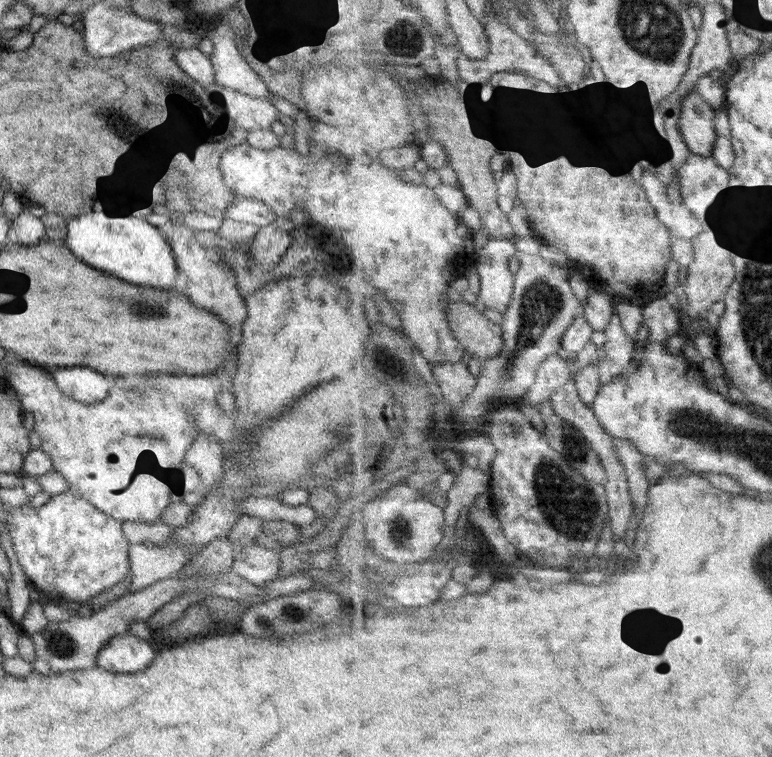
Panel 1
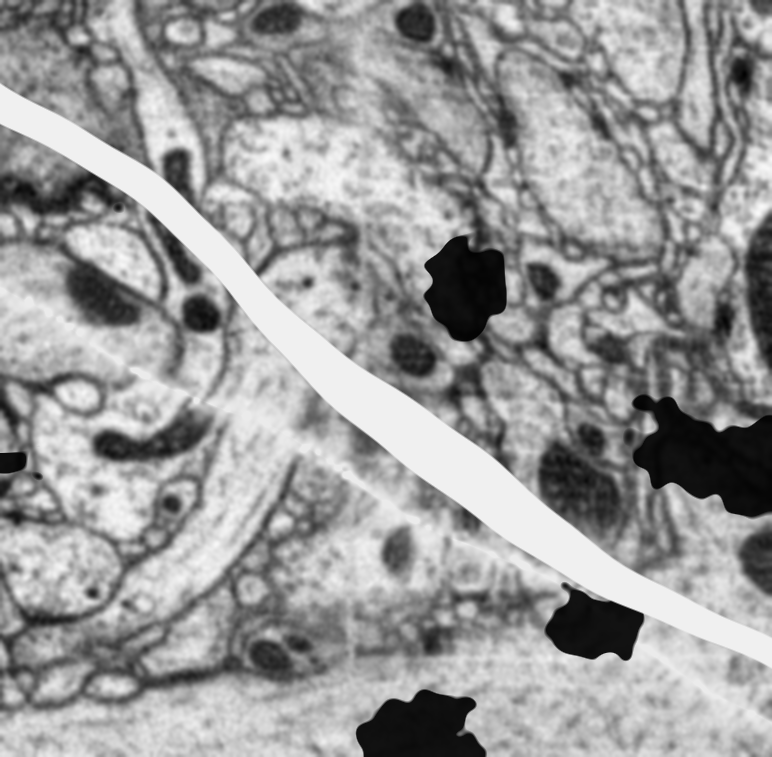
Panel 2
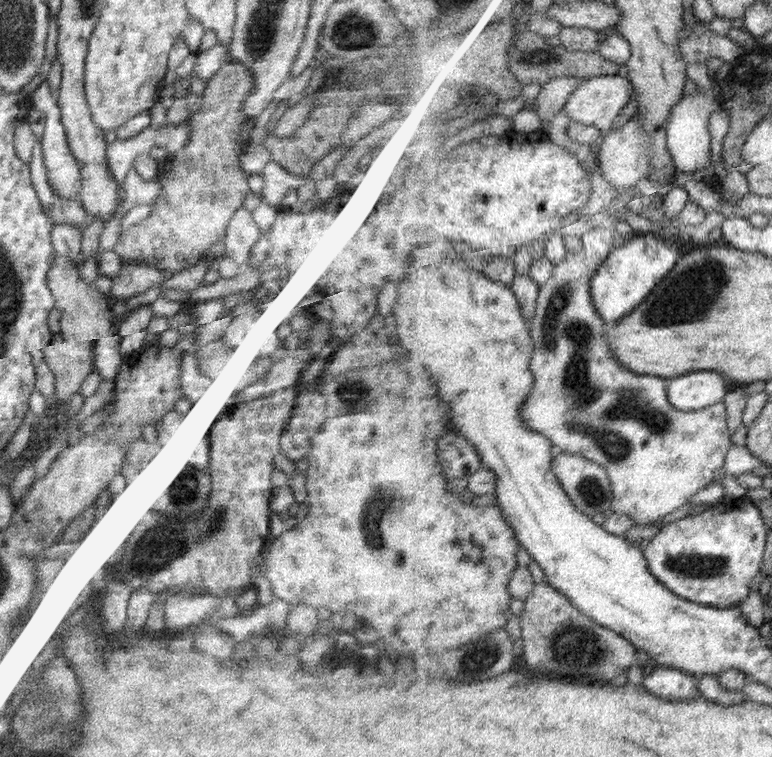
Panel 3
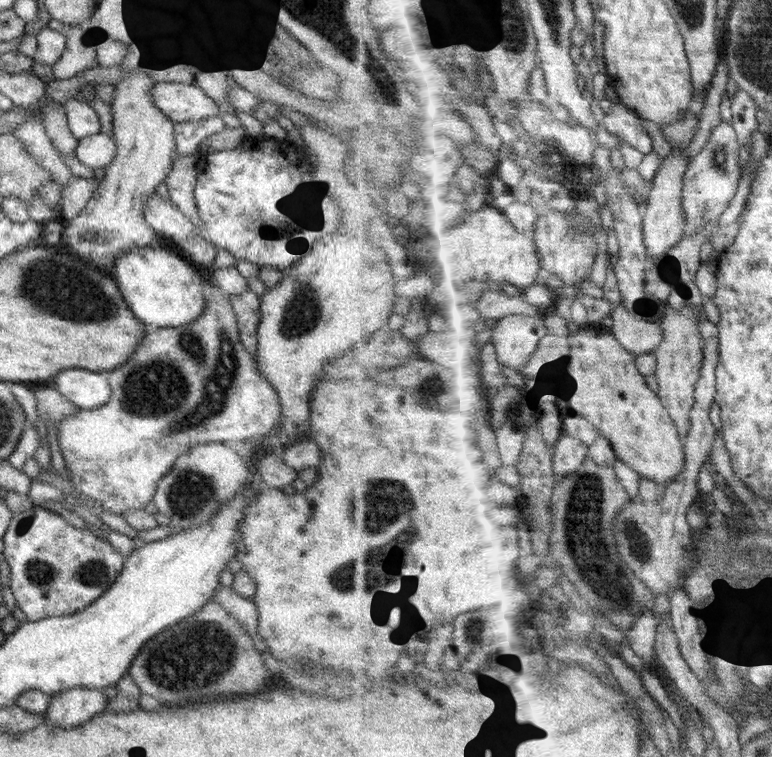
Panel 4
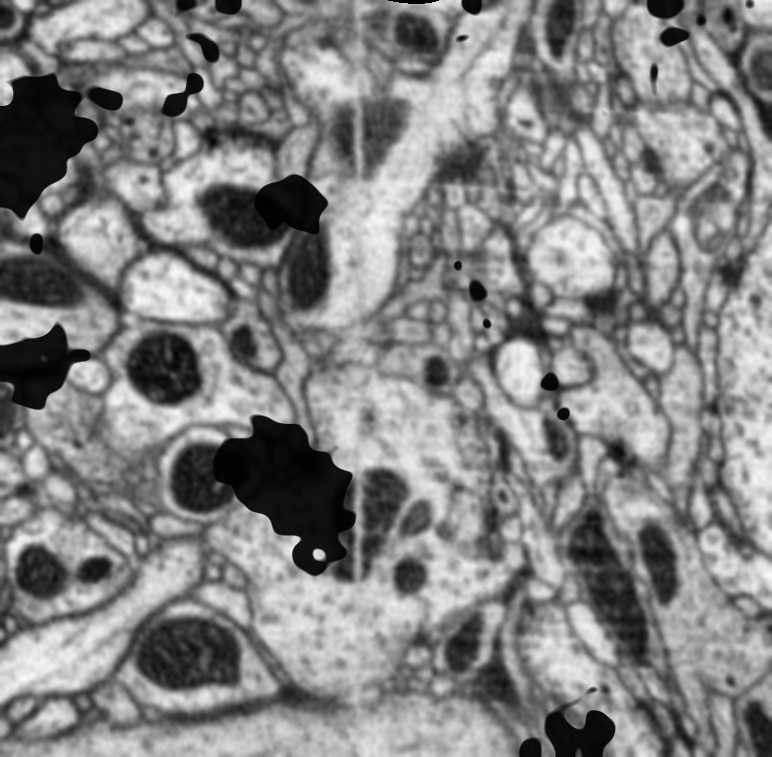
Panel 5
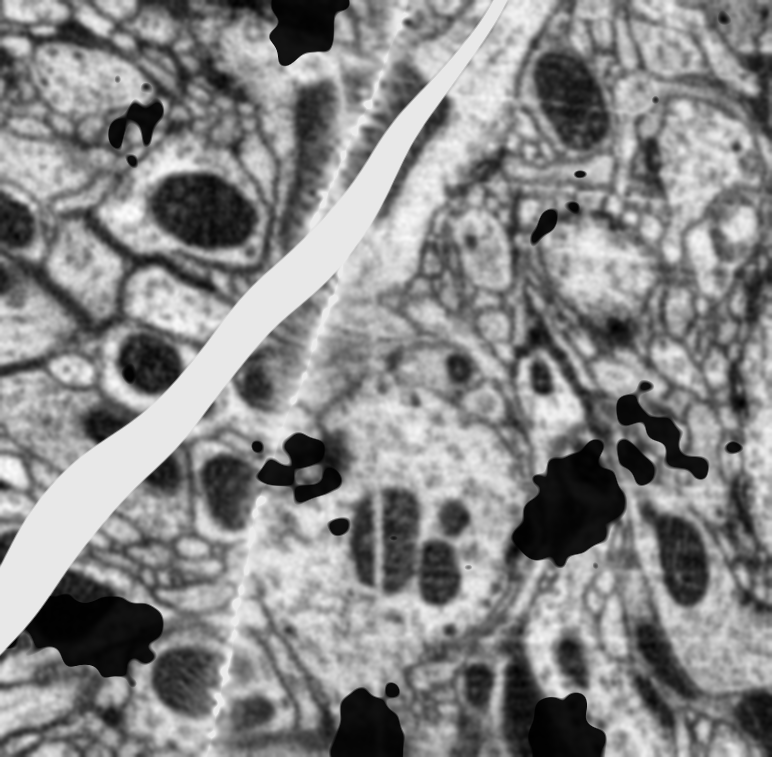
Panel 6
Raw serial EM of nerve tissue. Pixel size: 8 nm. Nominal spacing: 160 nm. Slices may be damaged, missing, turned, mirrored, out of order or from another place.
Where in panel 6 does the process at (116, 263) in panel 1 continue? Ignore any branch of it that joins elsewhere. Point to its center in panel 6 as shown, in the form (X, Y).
(153, 294)

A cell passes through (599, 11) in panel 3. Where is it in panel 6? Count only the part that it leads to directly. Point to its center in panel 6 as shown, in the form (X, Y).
(21, 6)

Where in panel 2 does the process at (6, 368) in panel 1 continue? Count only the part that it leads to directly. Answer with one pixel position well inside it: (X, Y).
(106, 471)

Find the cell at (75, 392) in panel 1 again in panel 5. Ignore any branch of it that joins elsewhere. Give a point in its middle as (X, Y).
(88, 374)

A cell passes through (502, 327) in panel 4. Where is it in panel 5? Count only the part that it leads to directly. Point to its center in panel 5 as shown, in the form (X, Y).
(521, 366)

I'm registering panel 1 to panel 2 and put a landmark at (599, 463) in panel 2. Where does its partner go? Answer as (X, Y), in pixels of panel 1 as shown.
(592, 488)

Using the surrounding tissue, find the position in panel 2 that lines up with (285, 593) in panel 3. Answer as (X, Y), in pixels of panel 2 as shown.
(488, 599)

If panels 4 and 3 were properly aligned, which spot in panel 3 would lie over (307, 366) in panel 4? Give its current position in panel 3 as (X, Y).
(470, 369)

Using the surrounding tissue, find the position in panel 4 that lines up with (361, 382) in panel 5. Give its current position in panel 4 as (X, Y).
(363, 392)

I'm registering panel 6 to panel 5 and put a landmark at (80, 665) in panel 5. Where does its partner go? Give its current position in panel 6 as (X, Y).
(95, 687)

